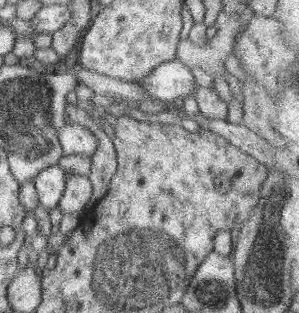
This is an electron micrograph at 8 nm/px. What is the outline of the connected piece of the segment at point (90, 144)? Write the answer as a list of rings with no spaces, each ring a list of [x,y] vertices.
[[[69,123],[64,125],[58,131],[57,137],[64,150],[64,154],[81,153],[82,155],[92,157],[98,148],[96,135],[78,123]]]

